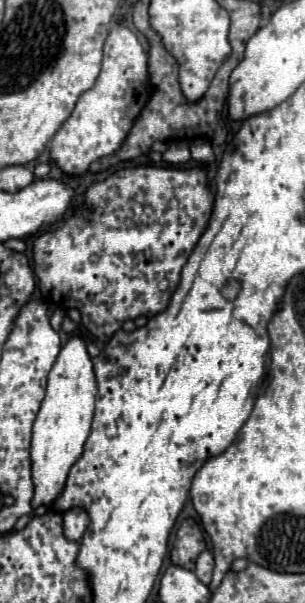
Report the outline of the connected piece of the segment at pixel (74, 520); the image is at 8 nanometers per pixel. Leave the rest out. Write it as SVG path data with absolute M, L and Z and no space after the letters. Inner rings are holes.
M74 507L64 511L64 537L70 541L80 541L84 531L88 527L88 515L86 511Z

